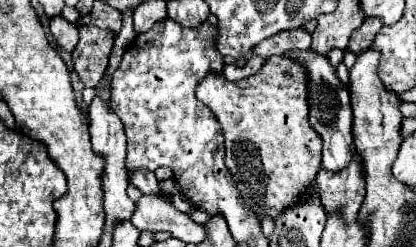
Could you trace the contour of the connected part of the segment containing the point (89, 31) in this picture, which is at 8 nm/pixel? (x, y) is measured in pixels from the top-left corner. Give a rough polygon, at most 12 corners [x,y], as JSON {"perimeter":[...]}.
{"perimeter":[[79,26],[73,66],[95,88],[107,68],[113,34]]}

